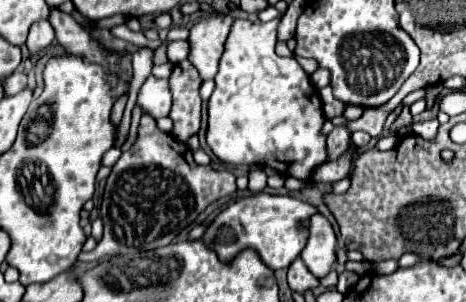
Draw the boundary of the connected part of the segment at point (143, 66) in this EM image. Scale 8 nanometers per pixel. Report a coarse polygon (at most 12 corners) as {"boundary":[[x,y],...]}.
{"boundary":[[153,49],[132,54],[133,75],[120,128],[130,128],[139,89],[154,66]]}

